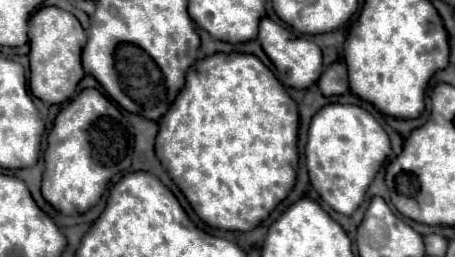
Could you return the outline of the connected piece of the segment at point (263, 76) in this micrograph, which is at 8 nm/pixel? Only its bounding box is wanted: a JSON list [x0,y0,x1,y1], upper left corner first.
[158,52,300,232]

